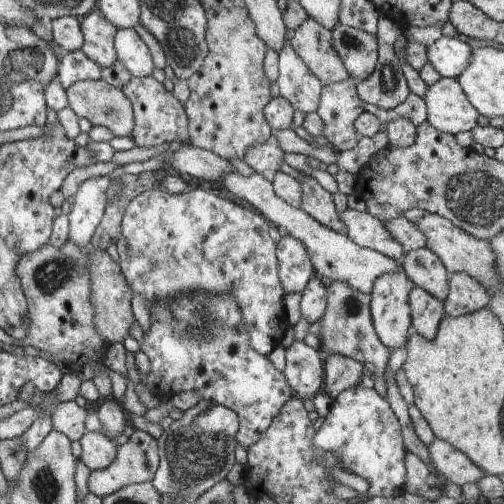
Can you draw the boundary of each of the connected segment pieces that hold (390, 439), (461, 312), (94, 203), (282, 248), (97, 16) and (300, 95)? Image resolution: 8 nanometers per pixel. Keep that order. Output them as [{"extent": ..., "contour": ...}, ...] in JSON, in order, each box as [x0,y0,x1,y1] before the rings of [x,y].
[{"extent":[314,386,408,497],"contour":[[[358,386],[346,389],[342,394],[338,394],[338,398],[333,399],[330,412],[328,412],[328,416],[326,416],[323,425],[317,432],[314,441],[316,445],[326,448],[326,451],[336,454],[336,458],[342,464],[342,469],[352,472],[368,482],[368,497],[381,495],[400,496],[405,492],[405,458],[408,450],[404,444],[402,429],[388,401],[384,400],[375,389]]]},{"extent":[443,273,489,316],"contour":[[[454,273],[449,278],[449,293],[443,301],[447,316],[464,316],[489,306],[488,292],[466,273]]]},{"extent":[67,175,110,247],"contour":[[[108,175],[89,178],[74,194],[74,203],[68,213],[70,224],[67,240],[74,242],[76,246],[89,247],[107,205],[110,183]]]},{"extent":[278,236,315,294],"contour":[[[283,236],[278,242],[280,278],[286,294],[302,292],[315,270],[306,246],[294,236]]]},{"extent":[80,10,116,68],"contour":[[[94,10],[80,21],[84,37],[82,52],[101,68],[112,66],[116,62],[116,52],[114,52],[116,28],[114,28],[114,24],[108,22],[100,10]]]},{"extent":[278,30,323,115],"contour":[[[287,30],[284,48],[278,53],[279,96],[286,98],[292,104],[294,111],[306,115],[310,112],[317,112],[323,84],[312,74],[306,62],[294,52],[290,44],[292,35],[293,31]]]}]

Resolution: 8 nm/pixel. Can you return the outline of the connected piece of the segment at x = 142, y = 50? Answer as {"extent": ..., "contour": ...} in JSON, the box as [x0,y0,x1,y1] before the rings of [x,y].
{"extent":[118,28,154,78],"contour":[[[132,28],[118,30],[118,60],[136,78],[146,78],[154,72],[153,55],[144,39]]]}

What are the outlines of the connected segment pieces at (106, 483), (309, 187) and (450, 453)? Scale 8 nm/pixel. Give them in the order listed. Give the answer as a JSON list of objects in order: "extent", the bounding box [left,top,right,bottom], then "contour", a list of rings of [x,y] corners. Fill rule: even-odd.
[{"extent":[88,429,161,497],"contour":[[[135,429],[128,442],[117,447],[116,458],[102,470],[91,471],[88,477],[89,492],[99,496],[108,497],[125,486],[150,482],[161,468],[161,451],[159,438],[152,438],[146,431]]]},{"extent":[298,173,347,234],"contour":[[[302,173],[298,179],[302,185],[302,204],[300,209],[340,234],[347,234],[346,224],[340,220],[340,214],[334,206],[332,194],[328,193],[313,177]]]},{"extent":[427,438,487,484],"contour":[[[436,438],[427,448],[434,470],[454,484],[477,483],[487,474],[482,468],[478,468],[466,454],[456,450],[445,440]]]}]

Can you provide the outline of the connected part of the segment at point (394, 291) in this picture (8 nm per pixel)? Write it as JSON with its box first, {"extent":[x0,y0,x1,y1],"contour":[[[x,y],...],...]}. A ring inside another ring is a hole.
{"extent":[371,269,414,349],"contour":[[[403,269],[390,272],[390,274],[382,274],[374,282],[371,292],[372,322],[378,338],[389,349],[402,348],[404,344],[407,344],[408,328],[411,326],[411,312],[408,297],[414,286],[414,282],[411,282],[408,274]]]}

